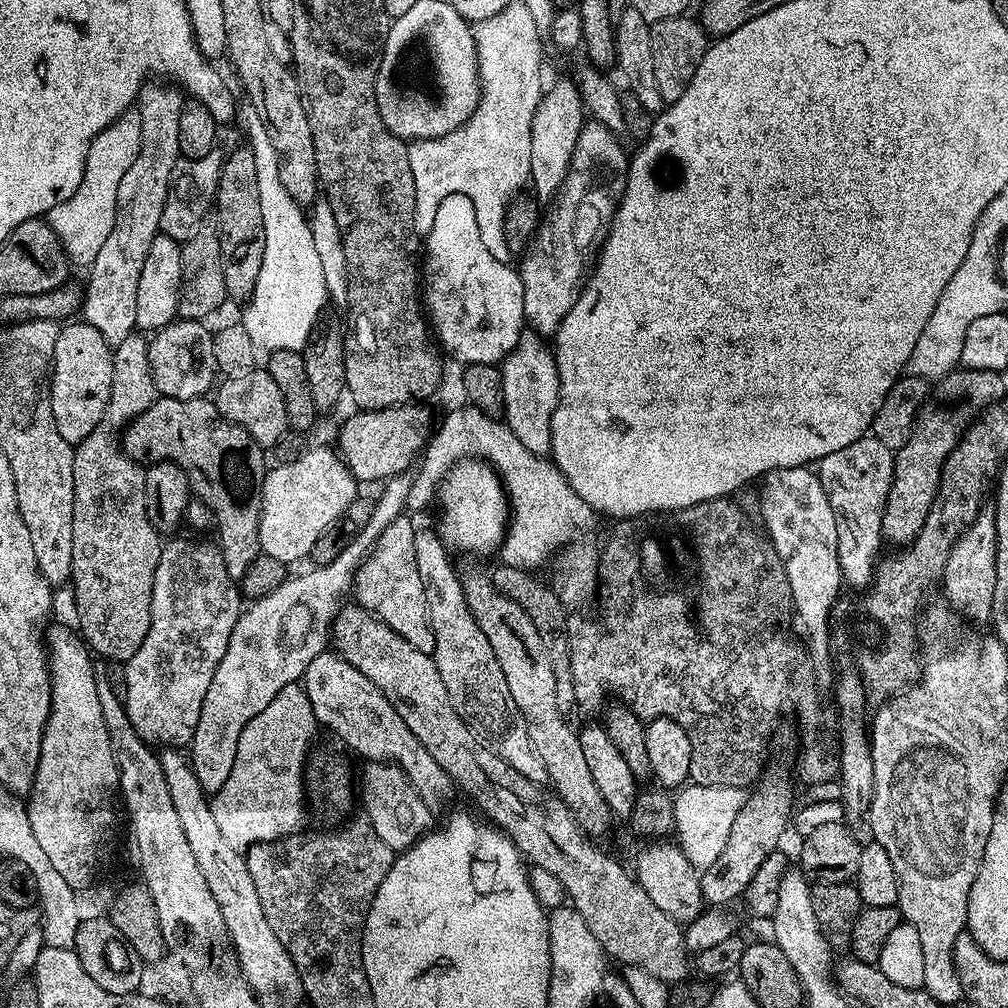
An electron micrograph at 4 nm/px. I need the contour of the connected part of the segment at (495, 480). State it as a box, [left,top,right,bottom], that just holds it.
[438,458,510,556]

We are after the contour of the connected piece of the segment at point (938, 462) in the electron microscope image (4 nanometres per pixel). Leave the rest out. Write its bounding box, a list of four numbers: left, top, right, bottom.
[882,367,1005,546]

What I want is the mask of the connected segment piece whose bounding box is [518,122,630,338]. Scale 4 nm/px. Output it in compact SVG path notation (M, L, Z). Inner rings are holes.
M595 122L585 123L584 129L578 134L578 142L574 146L574 154L570 158L568 173L564 185L560 187L555 197L556 209L543 217L540 228L528 245L518 264L522 290L524 291L524 318L527 327L537 332L541 338L551 337L558 330L558 326L566 314L574 306L594 267L598 249L602 243L601 237L592 236L596 231L607 233L620 199L624 197L624 187L628 181L629 153L620 149L617 133L611 132L604 124Z

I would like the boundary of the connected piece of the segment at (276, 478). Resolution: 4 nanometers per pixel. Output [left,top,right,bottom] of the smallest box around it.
[258,447,358,566]

